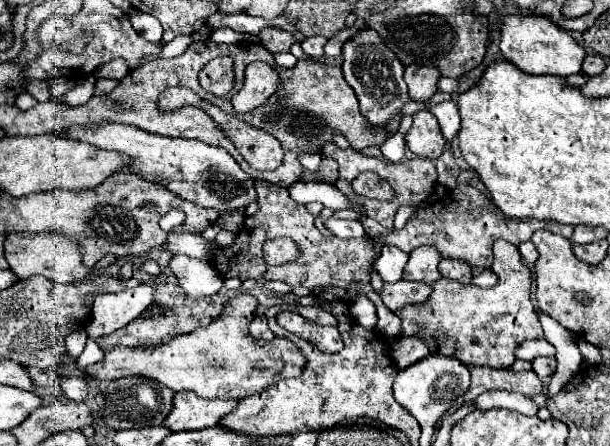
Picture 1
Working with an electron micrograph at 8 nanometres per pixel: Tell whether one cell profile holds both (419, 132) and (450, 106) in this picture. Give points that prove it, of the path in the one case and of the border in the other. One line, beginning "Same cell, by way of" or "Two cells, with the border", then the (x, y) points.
Two cells, with the border (425, 108), (427, 110), (430, 110), (436, 116), (436, 119), (438, 119), (442, 135), (444, 136), (444, 139), (447, 142)

